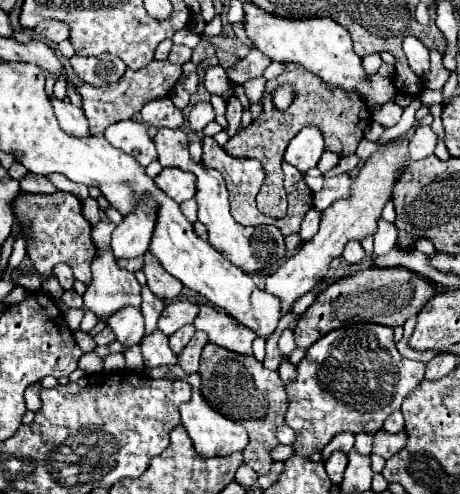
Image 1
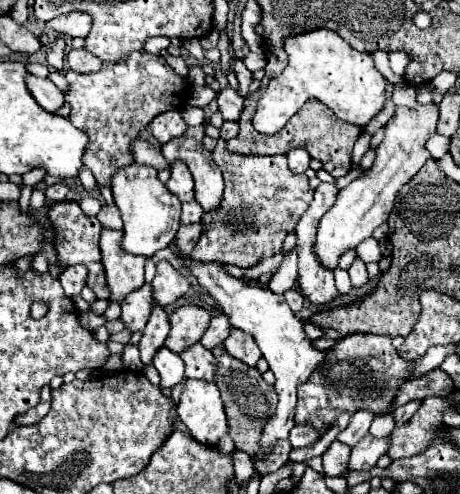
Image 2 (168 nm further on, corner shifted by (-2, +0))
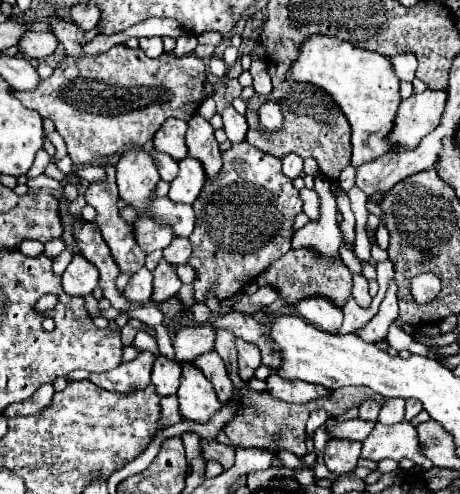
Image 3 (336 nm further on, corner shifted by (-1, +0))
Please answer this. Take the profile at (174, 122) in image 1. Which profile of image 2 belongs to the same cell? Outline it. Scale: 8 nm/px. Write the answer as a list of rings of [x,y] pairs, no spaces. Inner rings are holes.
[[[167,111],[167,113],[161,113],[159,117],[153,117],[149,129],[153,137],[163,145],[173,137],[181,137],[187,131],[187,123],[179,115],[179,111]]]

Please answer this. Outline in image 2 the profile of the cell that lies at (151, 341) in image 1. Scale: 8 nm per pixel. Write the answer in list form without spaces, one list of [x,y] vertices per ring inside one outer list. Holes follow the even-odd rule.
[[[167,347],[159,349],[159,353],[155,353],[153,365],[161,375],[161,385],[163,387],[173,387],[175,383],[179,383],[185,377],[183,359]]]

